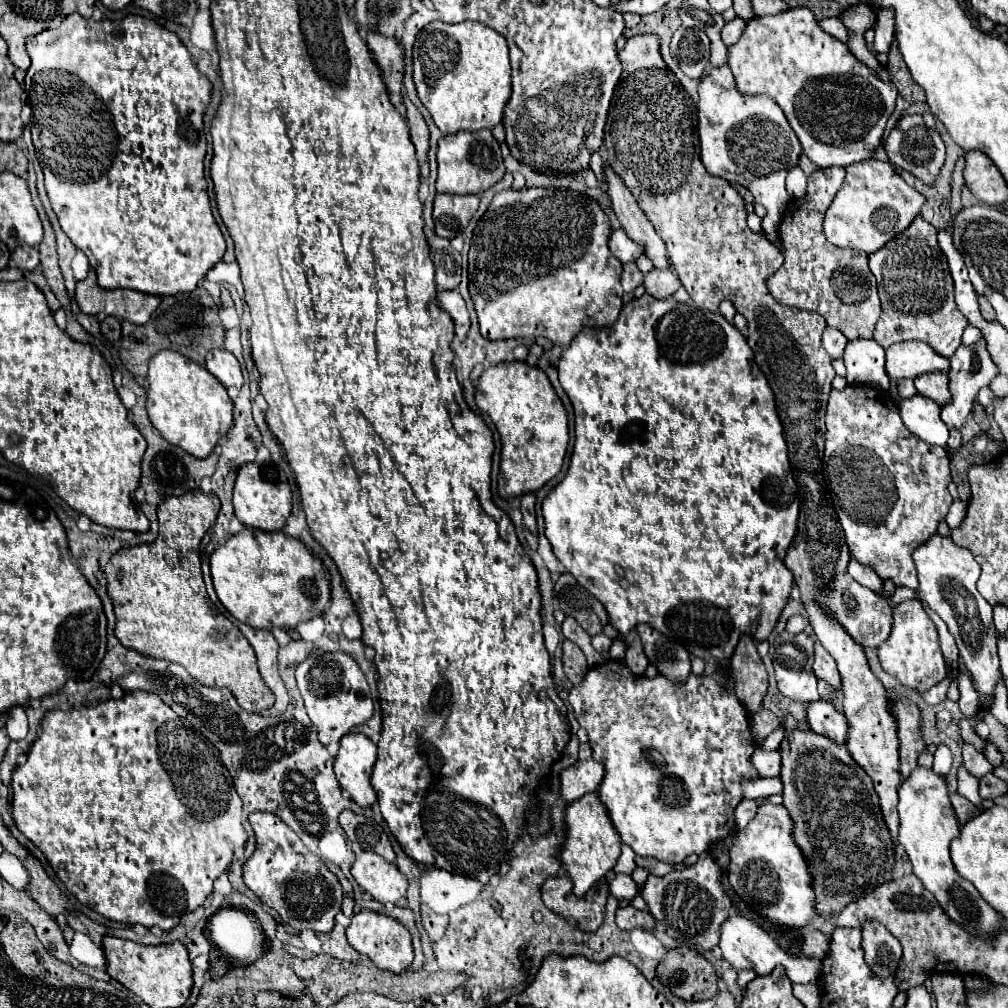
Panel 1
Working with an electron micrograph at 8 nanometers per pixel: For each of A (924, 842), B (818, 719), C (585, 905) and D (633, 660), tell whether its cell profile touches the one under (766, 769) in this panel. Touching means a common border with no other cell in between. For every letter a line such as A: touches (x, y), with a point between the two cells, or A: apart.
A: apart
B: apart
C: apart
D: apart

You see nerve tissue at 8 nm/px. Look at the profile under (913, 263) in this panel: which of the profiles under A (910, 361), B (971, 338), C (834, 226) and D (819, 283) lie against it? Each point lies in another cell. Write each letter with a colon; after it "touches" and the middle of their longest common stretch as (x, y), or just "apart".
A: touches (921, 341)
B: touches (962, 333)
C: touches (895, 236)
D: touches (877, 295)

